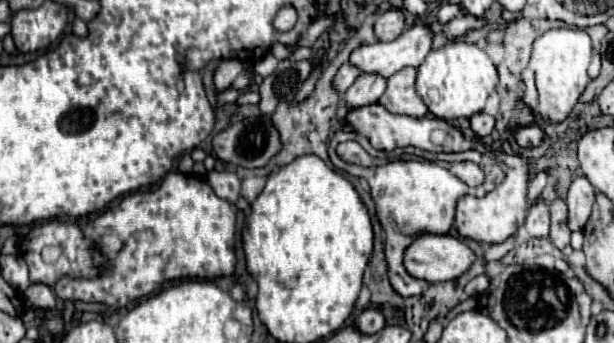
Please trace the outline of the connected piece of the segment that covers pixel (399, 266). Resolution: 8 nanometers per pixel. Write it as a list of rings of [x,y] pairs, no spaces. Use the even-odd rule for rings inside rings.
[[[339,131],[331,139],[331,143],[329,143],[329,159],[331,159],[331,163],[337,169],[347,171],[353,177],[359,175],[359,177],[367,179],[367,183],[371,187],[371,195],[373,195],[373,201],[377,205],[379,221],[381,221],[381,225],[383,225],[383,229],[387,233],[385,257],[387,257],[387,263],[391,261],[389,263],[389,279],[391,279],[393,289],[399,295],[403,295],[403,297],[421,295],[429,287],[429,283],[411,277],[405,271],[403,263],[399,263],[401,261],[401,255],[403,255],[403,235],[421,235],[421,233],[445,235],[445,233],[449,233],[449,229],[453,225],[453,213],[455,213],[457,199],[461,195],[481,195],[483,197],[483,195],[491,193],[505,179],[503,169],[491,157],[487,157],[483,153],[477,153],[477,151],[471,151],[471,161],[475,161],[485,171],[485,183],[483,183],[481,193],[479,193],[477,189],[467,187],[461,179],[457,179],[453,173],[449,173],[447,169],[443,169],[438,163],[426,159],[420,161],[395,160],[387,163],[387,165],[379,165],[379,167],[359,167],[359,165],[345,163],[335,153],[337,143],[343,141],[341,137],[345,137],[343,131]],[[389,241],[391,241],[391,249],[389,249]]]

